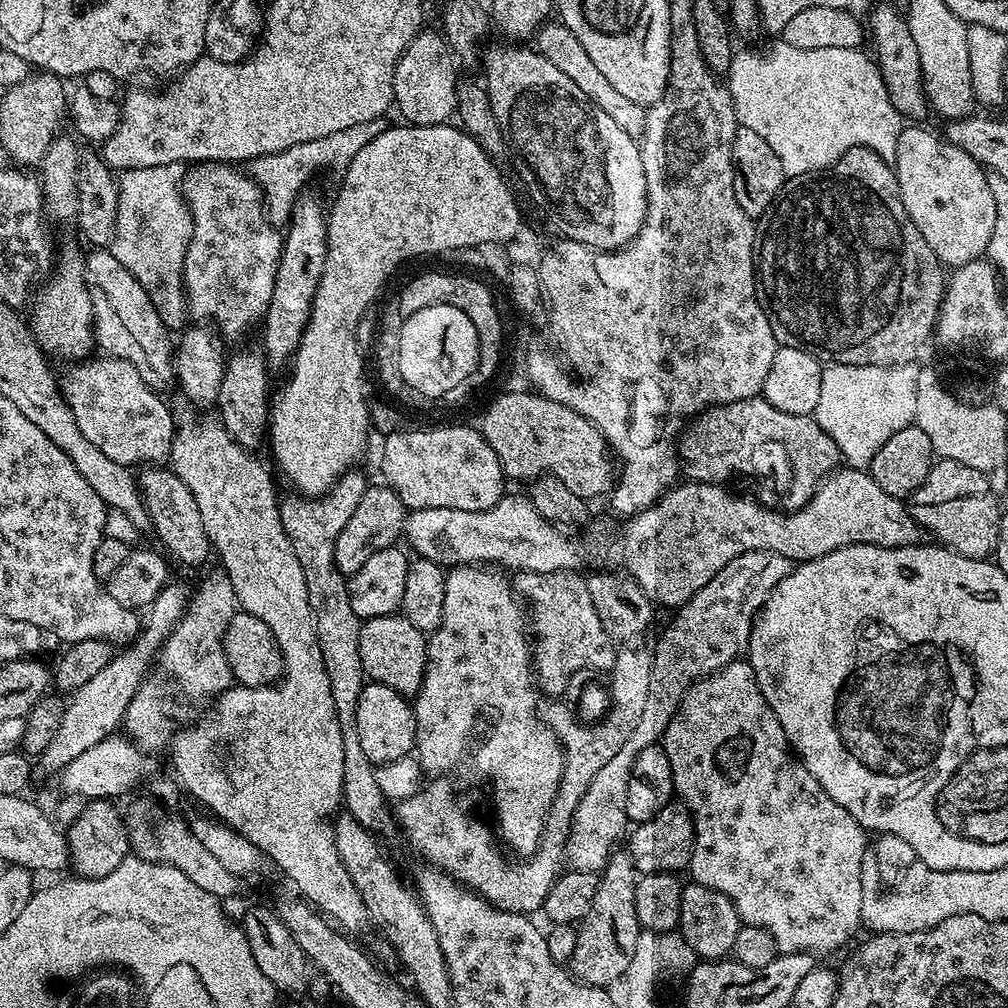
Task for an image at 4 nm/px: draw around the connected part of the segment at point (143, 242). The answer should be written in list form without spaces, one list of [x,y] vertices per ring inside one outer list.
[[[167,164],[166,166],[146,166],[145,168],[130,168],[121,171],[118,176],[119,192],[117,194],[116,228],[110,243],[110,250],[143,288],[157,290],[160,296],[156,300],[156,309],[169,330],[183,329],[189,323],[190,316],[186,311],[186,293],[182,287],[182,271],[184,259],[180,252],[186,254],[188,247],[184,245],[184,236],[188,234],[188,222],[184,213],[180,212],[180,204],[176,204],[176,196],[182,192],[182,177],[186,171],[184,164]]]

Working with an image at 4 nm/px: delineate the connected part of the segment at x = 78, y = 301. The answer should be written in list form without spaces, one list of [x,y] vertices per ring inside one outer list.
[[[66,249],[61,254],[52,277],[45,282],[45,288],[40,293],[35,293],[30,304],[32,337],[43,352],[53,357],[65,356],[68,362],[81,361],[91,357],[94,352],[93,291],[88,287],[88,277],[84,275],[84,262],[85,257],[82,252],[80,256],[78,249]]]

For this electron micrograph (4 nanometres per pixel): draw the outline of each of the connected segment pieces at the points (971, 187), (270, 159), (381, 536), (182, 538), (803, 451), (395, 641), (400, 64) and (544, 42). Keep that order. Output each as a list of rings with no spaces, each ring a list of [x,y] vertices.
[[[904,126],[894,137],[896,144],[896,160],[894,167],[900,197],[906,206],[906,214],[918,226],[922,238],[934,250],[934,254],[945,266],[959,266],[971,260],[983,257],[988,251],[988,243],[994,234],[994,194],[990,194],[990,186],[985,169],[980,161],[970,158],[966,150],[954,146],[950,141],[944,139],[943,135],[927,132],[924,126]]]
[[[383,119],[362,122],[358,126],[346,126],[346,130],[338,130],[338,134],[330,134],[326,138],[314,138],[314,142],[302,142],[281,152],[257,156],[251,161],[250,175],[264,191],[264,207],[268,219],[277,226],[287,225],[293,206],[301,193],[307,189],[304,187],[307,186],[308,179],[323,168],[333,168],[336,174],[343,173],[348,163],[354,158],[354,154],[358,154],[358,150],[362,150],[366,142],[382,134],[385,127]]]
[[[373,483],[365,490],[362,494],[362,502],[358,502],[354,514],[350,514],[350,522],[346,522],[346,526],[342,526],[342,534],[338,534],[336,539],[334,558],[338,570],[346,578],[353,576],[358,570],[362,570],[362,566],[369,560],[370,554],[383,548],[393,547],[399,541],[396,539],[401,539],[404,531],[406,506],[391,486],[380,484]]]
[[[150,466],[143,469],[138,483],[147,506],[151,527],[168,550],[167,555],[175,562],[186,566],[198,566],[211,555],[212,547],[206,534],[199,513],[196,496],[190,493],[189,487],[178,478],[171,469],[162,466]]]
[[[765,398],[717,404],[707,409],[696,422],[697,424],[678,440],[682,472],[692,482],[724,482],[724,479],[731,477],[738,468],[752,468],[752,464],[748,464],[748,440],[744,440],[744,432],[748,432],[748,428],[764,428],[760,436],[776,436],[776,440],[784,440],[784,448],[788,448],[788,452],[792,452],[792,460],[796,460],[795,479],[798,483],[801,483],[804,477],[809,483],[819,483],[829,472],[835,472],[842,464],[834,438],[830,438],[826,430],[818,426],[815,418],[811,415],[795,416],[792,413],[784,413]]]
[[[403,614],[379,616],[363,621],[358,638],[362,670],[371,683],[390,686],[398,694],[412,698],[419,693],[428,665],[428,640]]]
[[[439,31],[416,33],[398,58],[394,70],[394,104],[409,125],[443,124],[453,119],[456,110],[458,75],[452,69],[453,57]]]
[[[558,20],[547,21],[537,29],[534,42],[537,51],[540,51],[548,61],[553,62],[562,74],[566,74],[566,78],[570,78],[570,82],[574,82],[574,86],[578,86],[578,90],[582,90],[582,94],[586,94],[586,98],[590,98],[590,102],[594,102],[594,106],[598,106],[598,110],[603,110],[618,127],[626,130],[626,134],[637,138],[643,136],[648,117],[645,105],[630,102],[630,98],[623,96],[606,79],[602,70],[598,70],[598,66],[591,61],[578,38],[575,38],[568,27]]]

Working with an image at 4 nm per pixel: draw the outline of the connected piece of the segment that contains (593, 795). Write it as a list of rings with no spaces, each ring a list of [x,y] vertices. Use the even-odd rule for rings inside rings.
[[[754,550],[741,556],[735,556],[729,564],[722,566],[722,570],[718,570],[718,574],[714,574],[714,578],[710,578],[710,582],[706,582],[706,586],[702,586],[702,590],[698,590],[698,594],[694,594],[685,604],[680,605],[678,611],[673,615],[677,616],[669,622],[668,629],[661,634],[660,641],[656,644],[656,652],[651,653],[650,690],[642,714],[630,733],[630,738],[626,738],[622,750],[618,750],[618,754],[614,754],[614,758],[610,758],[610,762],[606,762],[606,766],[602,766],[602,770],[598,770],[598,774],[594,774],[594,782],[590,782],[586,794],[582,794],[582,798],[574,810],[572,825],[568,828],[568,840],[564,844],[564,855],[569,869],[603,873],[614,849],[619,845],[616,843],[619,842],[620,835],[622,835],[622,840],[630,828],[630,821],[626,814],[626,790],[638,754],[642,750],[646,750],[646,746],[661,743],[660,735],[663,737],[667,733],[678,706],[684,700],[684,695],[696,681],[712,675],[719,668],[729,667],[733,662],[739,661],[736,660],[739,656],[741,659],[747,653],[752,625],[760,609],[764,607],[776,584],[788,576],[784,572],[785,560],[787,558],[772,560],[772,552],[766,550]]]

